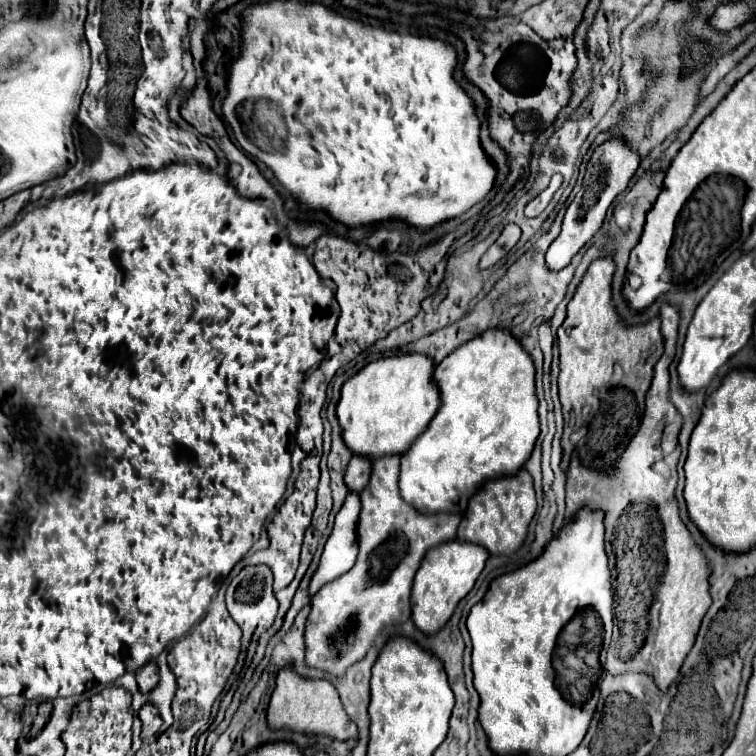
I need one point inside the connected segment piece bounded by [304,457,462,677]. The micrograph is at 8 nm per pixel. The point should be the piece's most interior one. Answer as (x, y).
(347, 614)

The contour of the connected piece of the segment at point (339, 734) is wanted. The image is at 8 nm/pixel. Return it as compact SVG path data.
M282 669L276 677L276 689L268 707L268 727L270 729L290 729L304 735L326 735L336 741L346 741L356 737L356 725L348 719L342 709L338 691L326 679L304 679L296 671Z

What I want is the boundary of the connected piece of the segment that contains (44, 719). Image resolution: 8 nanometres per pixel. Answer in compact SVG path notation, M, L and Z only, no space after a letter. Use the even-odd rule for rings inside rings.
M44 701L44 703L40 703L40 705L28 705L26 711L28 711L30 717L32 717L30 733L28 733L28 741L30 741L30 739L34 739L34 737L44 729L44 725L48 723L48 719L50 719L50 715L52 715L52 703L50 703L50 701Z

